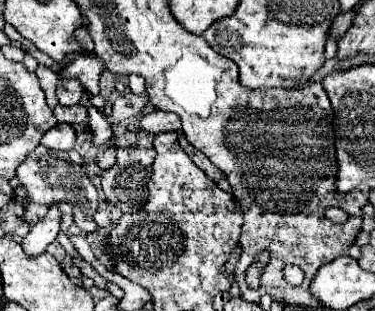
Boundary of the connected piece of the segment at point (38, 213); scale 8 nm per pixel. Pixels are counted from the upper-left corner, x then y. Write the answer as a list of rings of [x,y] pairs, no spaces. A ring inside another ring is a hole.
[[[30,203],[28,207],[26,207],[26,221],[28,221],[28,225],[34,225],[43,219],[46,213],[48,212],[49,207],[47,205],[38,205],[36,203]]]

